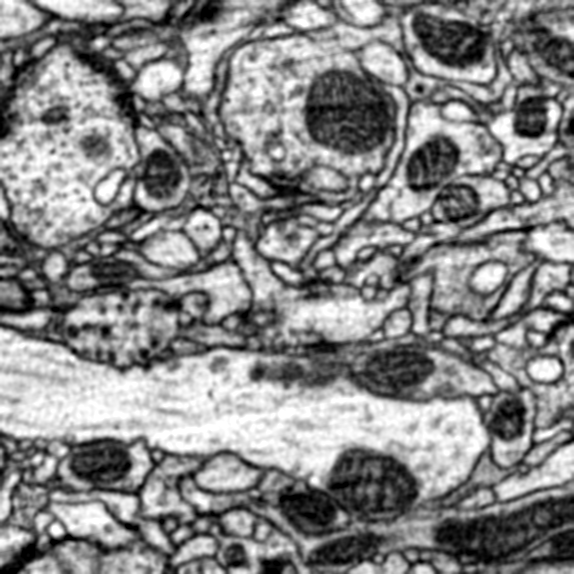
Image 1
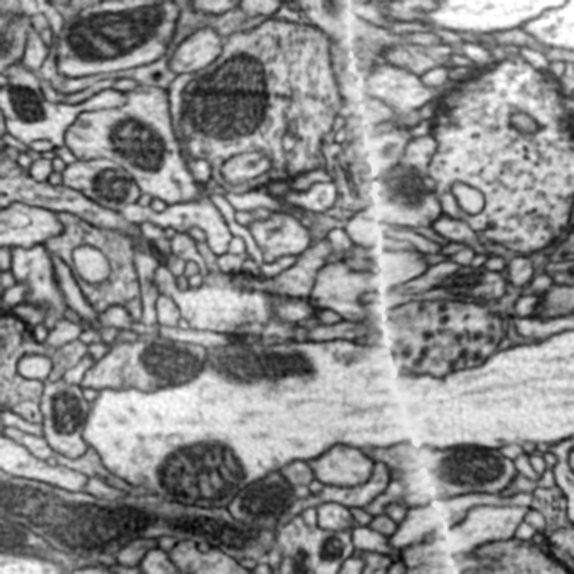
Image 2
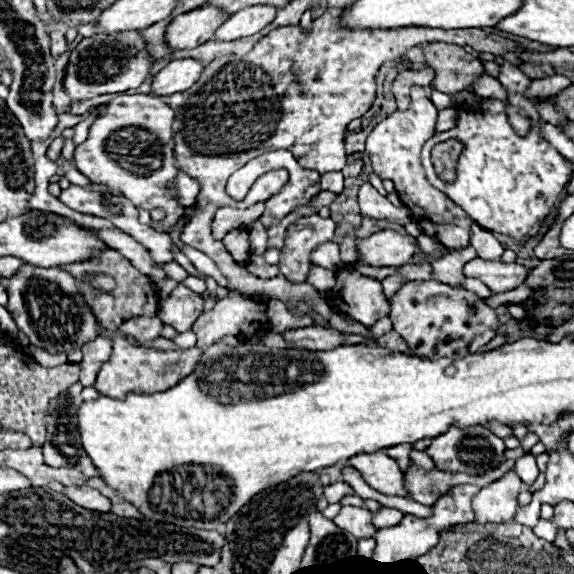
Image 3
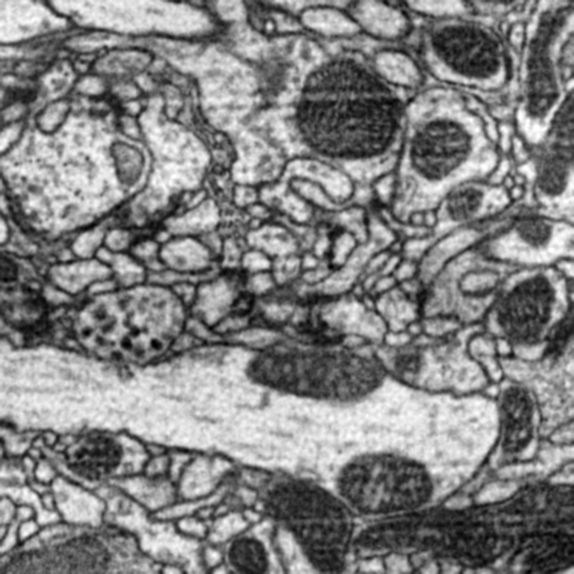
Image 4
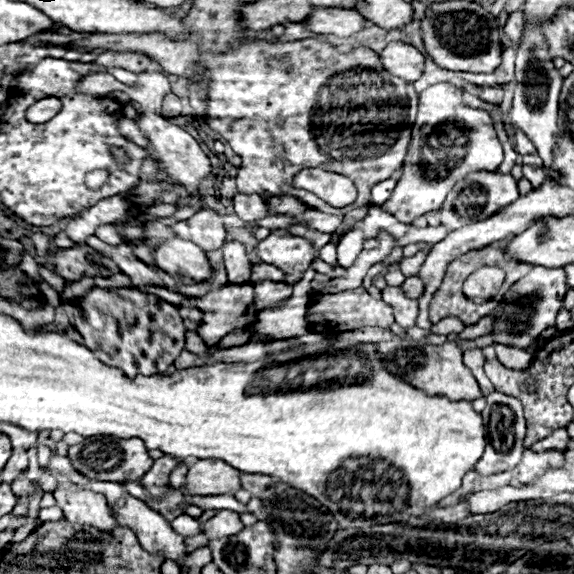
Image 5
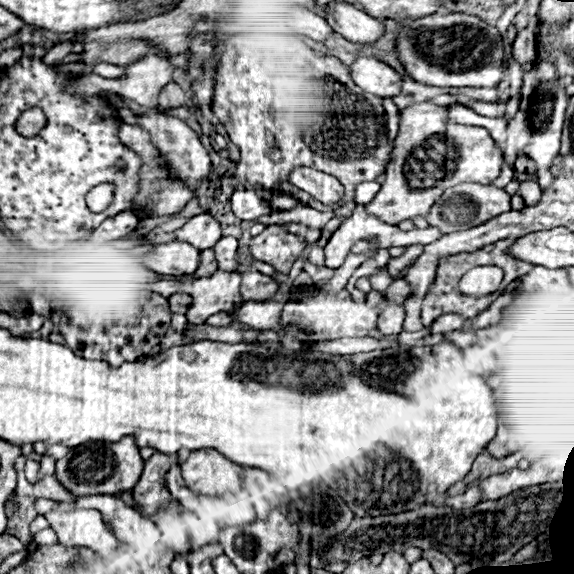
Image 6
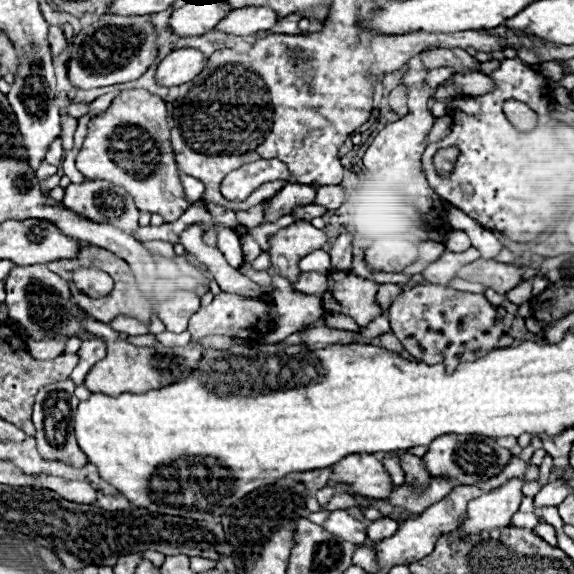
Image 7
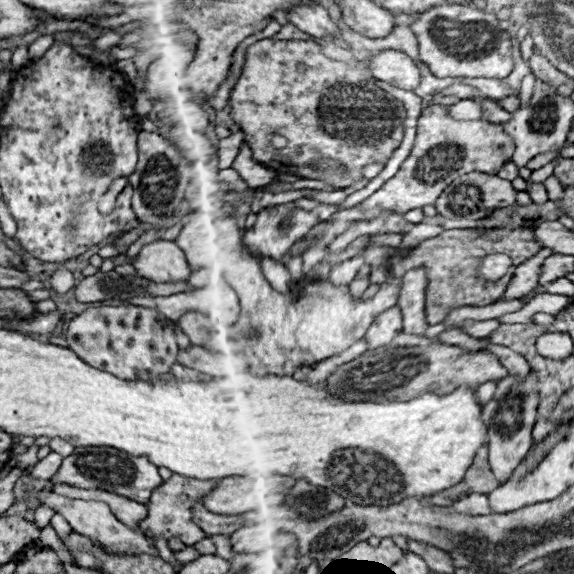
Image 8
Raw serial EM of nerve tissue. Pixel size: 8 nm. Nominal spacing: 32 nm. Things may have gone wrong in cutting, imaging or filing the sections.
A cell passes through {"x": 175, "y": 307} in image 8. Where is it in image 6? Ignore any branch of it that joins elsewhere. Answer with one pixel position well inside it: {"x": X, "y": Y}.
{"x": 216, "y": 294}

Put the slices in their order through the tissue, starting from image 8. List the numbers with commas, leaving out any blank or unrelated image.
8, 1, 2, 6, 5, 7, 4, 3

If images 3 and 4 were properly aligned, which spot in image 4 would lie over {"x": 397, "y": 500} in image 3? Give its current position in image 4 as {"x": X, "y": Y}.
{"x": 181, "y": 506}

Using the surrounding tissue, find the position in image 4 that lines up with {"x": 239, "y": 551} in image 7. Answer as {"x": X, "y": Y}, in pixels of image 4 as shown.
{"x": 334, "y": 551}

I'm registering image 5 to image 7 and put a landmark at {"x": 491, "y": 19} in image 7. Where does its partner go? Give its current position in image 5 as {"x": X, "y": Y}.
{"x": 75, "y": 22}

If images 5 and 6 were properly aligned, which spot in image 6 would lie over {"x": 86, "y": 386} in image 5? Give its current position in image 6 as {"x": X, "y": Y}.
{"x": 69, "y": 387}

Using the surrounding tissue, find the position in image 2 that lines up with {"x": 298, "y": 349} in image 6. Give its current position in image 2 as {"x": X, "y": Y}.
{"x": 246, "y": 341}

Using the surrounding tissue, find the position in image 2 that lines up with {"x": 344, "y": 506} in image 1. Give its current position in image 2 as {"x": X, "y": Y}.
{"x": 233, "y": 495}

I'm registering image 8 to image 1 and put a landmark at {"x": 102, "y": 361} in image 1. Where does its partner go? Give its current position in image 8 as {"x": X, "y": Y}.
{"x": 107, "y": 371}

